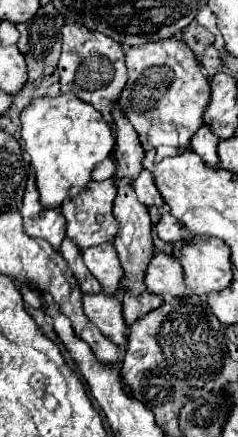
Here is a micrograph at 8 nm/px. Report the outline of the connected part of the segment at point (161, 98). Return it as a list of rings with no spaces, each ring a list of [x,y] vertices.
[[[175,38],[135,46],[127,52],[127,68],[129,68],[129,80],[121,90],[117,104],[123,116],[137,130],[141,144],[147,146],[147,128],[149,124],[155,122],[159,128],[169,128],[179,132],[181,138],[179,152],[185,152],[191,140],[191,150],[195,150],[195,154],[199,154],[209,168],[219,166],[217,164],[219,138],[207,126],[203,126],[203,112],[207,110],[211,88],[207,78],[201,74],[199,62],[191,52],[191,48]]]

